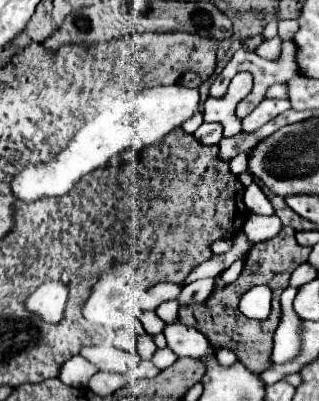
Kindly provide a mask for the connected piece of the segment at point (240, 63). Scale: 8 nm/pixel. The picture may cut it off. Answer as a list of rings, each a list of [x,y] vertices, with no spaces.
[[[284,42],[284,44],[282,44],[282,54],[280,54],[278,60],[264,60],[264,58],[256,56],[254,52],[248,52],[248,50],[240,48],[240,50],[232,56],[232,60],[226,64],[226,68],[218,74],[218,78],[214,80],[214,84],[210,86],[210,96],[216,96],[216,98],[224,96],[224,92],[226,92],[230,80],[234,78],[234,74],[236,74],[236,72],[242,72],[242,70],[248,70],[248,72],[254,76],[254,88],[252,88],[252,92],[250,92],[250,94],[238,104],[238,108],[236,108],[238,118],[248,116],[248,114],[250,114],[250,112],[264,100],[264,94],[266,94],[266,90],[268,90],[272,84],[276,84],[276,82],[288,82],[292,76],[296,76],[296,60],[294,60],[294,52],[296,52],[294,44],[292,44],[292,42]]]

